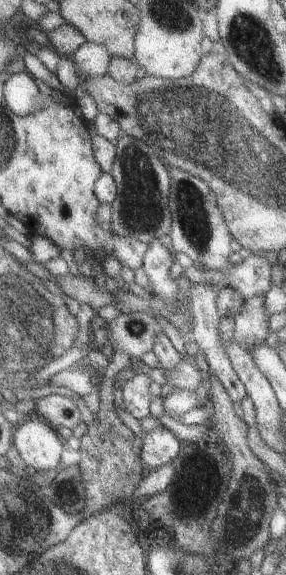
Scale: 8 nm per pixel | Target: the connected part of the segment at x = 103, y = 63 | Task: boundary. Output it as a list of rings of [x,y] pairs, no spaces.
[[[88,41],[74,53],[73,59],[80,67],[81,80],[86,81],[88,77],[104,77],[110,72],[110,65],[114,56],[106,47]]]

